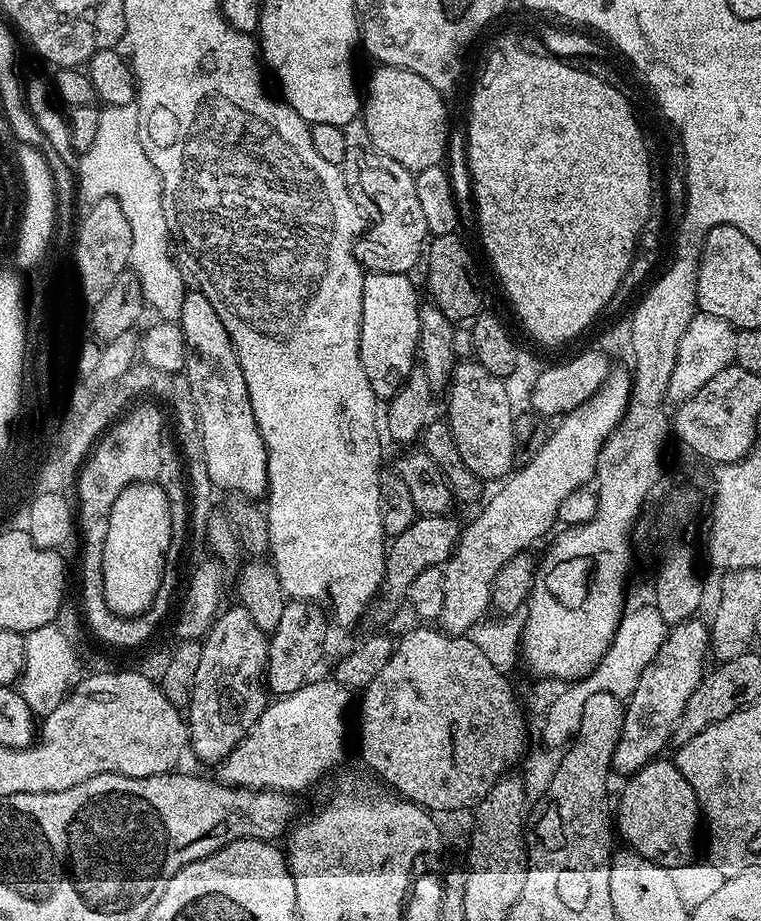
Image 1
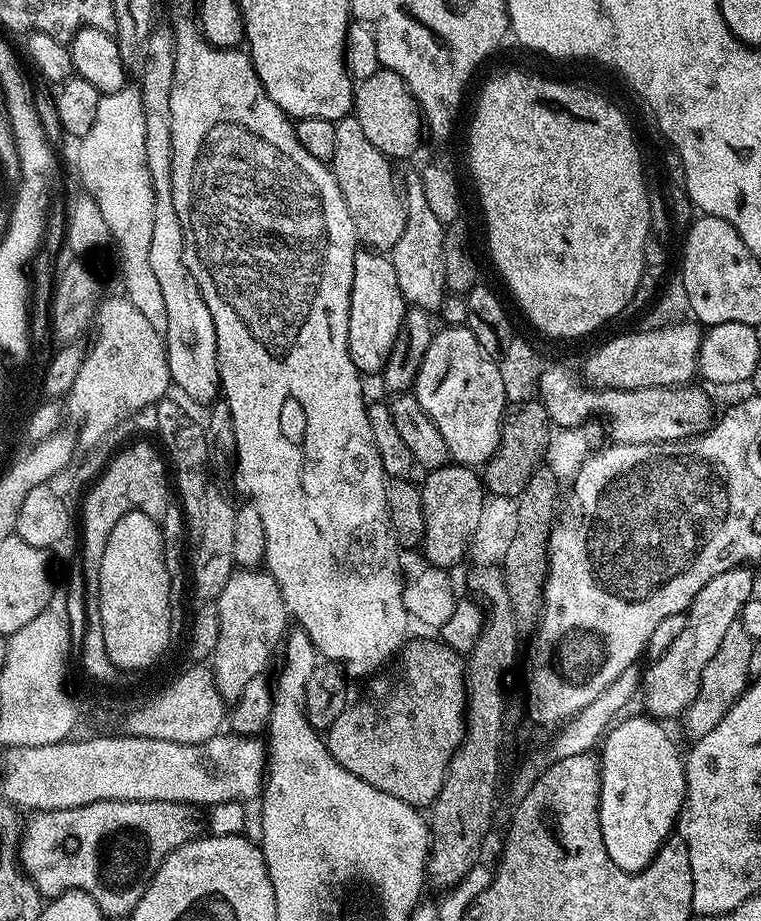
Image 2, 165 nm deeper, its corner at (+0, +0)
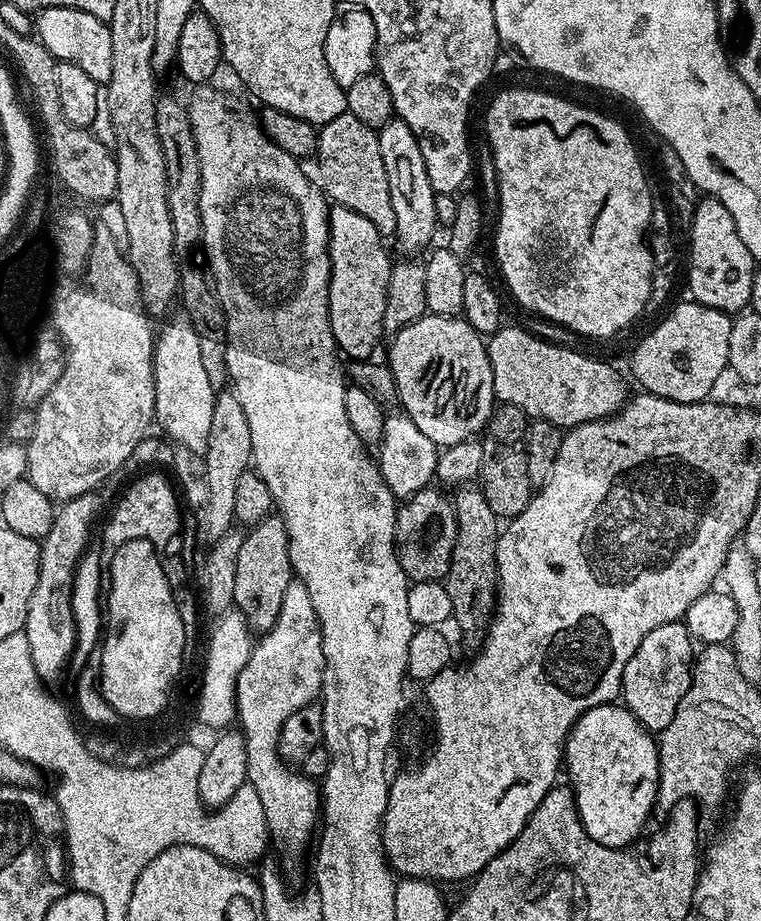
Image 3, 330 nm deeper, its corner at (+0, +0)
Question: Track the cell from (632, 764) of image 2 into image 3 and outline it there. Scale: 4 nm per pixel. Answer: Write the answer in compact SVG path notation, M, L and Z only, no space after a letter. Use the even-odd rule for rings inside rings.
M616 702L603 704L597 708L586 710L578 717L576 725L572 728L572 733L568 736L568 741L564 743L564 759L562 764L566 769L566 776L568 772L569 778L572 779L570 787L572 793L576 795L576 809L580 815L582 826L586 830L586 834L590 834L590 838L594 838L594 842L598 842L607 848L627 848L637 843L641 839L642 833L640 831L643 830L644 823L648 820L648 815L653 815L656 802L656 787L660 784L660 749L657 737L649 732L648 729L643 728L638 722L638 718L628 708Z

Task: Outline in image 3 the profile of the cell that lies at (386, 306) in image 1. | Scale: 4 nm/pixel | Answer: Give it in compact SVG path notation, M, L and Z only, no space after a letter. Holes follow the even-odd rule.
M333 207L328 213L328 253L330 254L330 286L328 287L328 309L330 310L330 326L336 339L337 349L345 357L353 361L366 360L373 355L372 351L380 344L380 336L385 335L384 315L386 314L386 286L390 286L390 270L393 257L388 257L384 249L385 237L381 236L374 225L362 214L354 214L354 210Z

